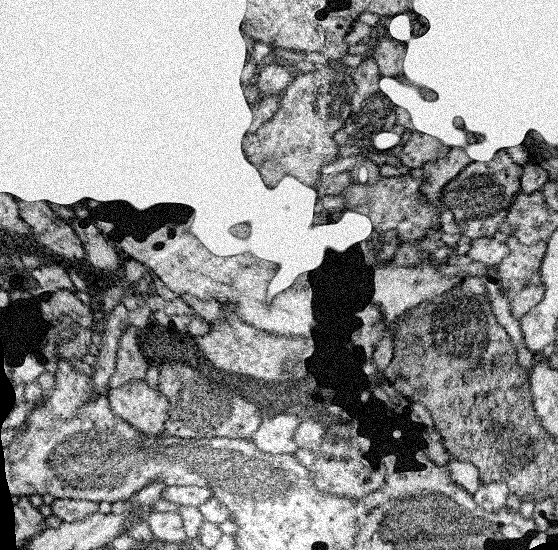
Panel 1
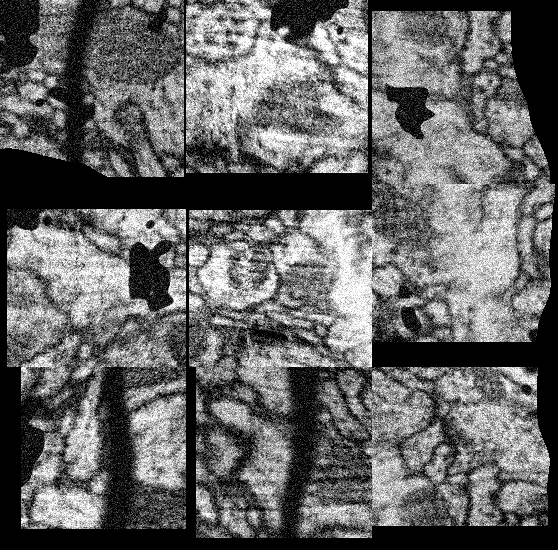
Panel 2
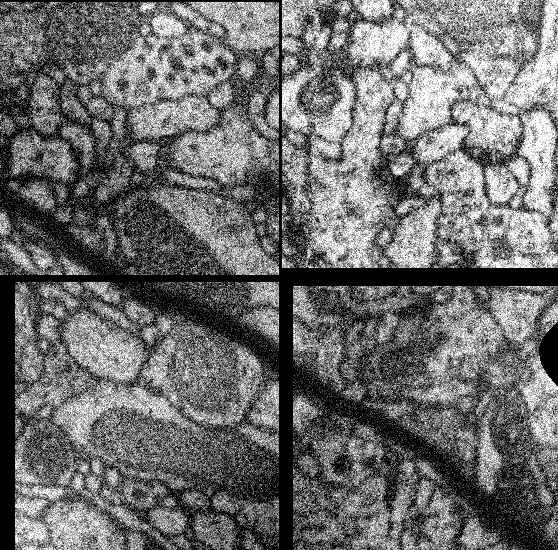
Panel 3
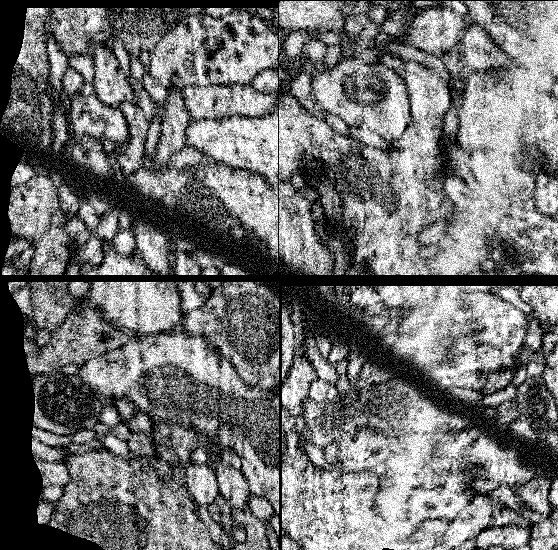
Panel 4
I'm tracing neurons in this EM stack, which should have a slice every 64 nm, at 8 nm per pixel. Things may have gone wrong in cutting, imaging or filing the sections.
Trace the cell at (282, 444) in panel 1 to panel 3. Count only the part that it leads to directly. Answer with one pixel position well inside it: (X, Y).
(269, 409)

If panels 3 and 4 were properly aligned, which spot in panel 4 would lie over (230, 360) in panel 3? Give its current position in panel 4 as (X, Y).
(272, 324)

